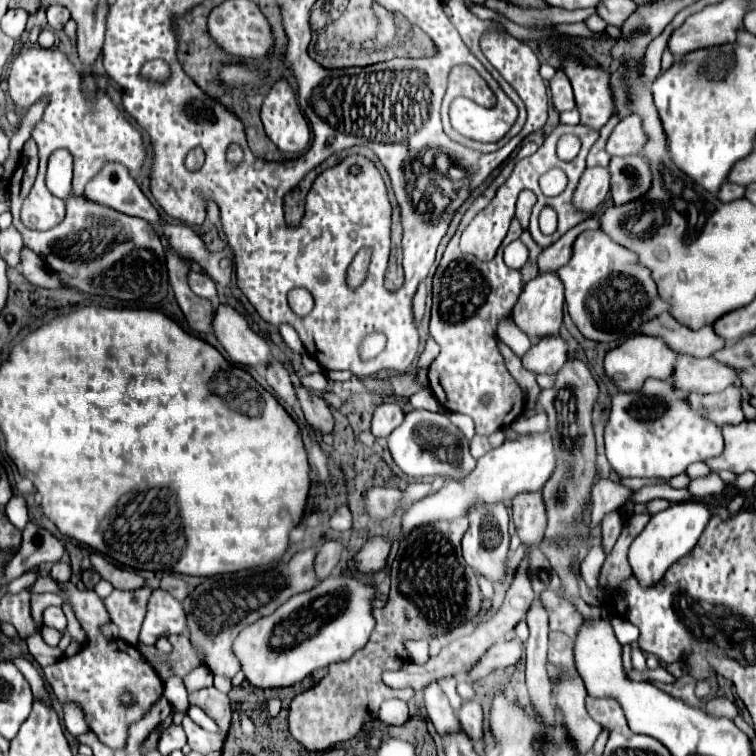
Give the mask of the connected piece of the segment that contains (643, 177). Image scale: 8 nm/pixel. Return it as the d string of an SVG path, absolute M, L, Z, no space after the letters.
M642 155L612 157L610 193L614 205L626 205L644 197L652 187L652 169Z

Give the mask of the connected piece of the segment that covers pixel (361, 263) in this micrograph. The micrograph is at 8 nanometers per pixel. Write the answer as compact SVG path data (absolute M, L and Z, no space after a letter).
M362 249L356 255L356 259L352 261L352 265L348 269L348 283L350 283L350 287L358 287L364 281L366 269L368 269L368 259L370 259L370 251Z

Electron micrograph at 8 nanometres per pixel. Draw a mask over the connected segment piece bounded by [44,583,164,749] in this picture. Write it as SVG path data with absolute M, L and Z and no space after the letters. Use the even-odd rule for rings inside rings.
M62 583L62 589L66 601L76 601L74 613L86 631L86 641L74 657L62 657L54 665L44 667L46 681L62 705L70 701L80 705L88 727L102 739L102 743L112 749L120 749L126 741L128 725L140 719L140 715L162 697L164 683L136 647L124 643L122 639L108 639L102 633L102 625L110 623L110 617L102 599L94 591L78 591L72 583ZM126 693L134 699L130 705L120 701Z

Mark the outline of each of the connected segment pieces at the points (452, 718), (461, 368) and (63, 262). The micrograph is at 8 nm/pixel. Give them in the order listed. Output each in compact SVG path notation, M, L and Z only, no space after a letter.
M436 681L430 683L422 691L422 697L424 697L424 705L426 705L426 711L428 711L428 717L434 723L434 727L436 727L438 733L444 733L444 731L460 731L460 723L456 719L456 713L450 707L446 695L442 693L442 689L438 687Z
M512 167L492 181L492 187L478 197L466 211L456 235L450 239L444 257L434 275L434 305L430 319L430 335L440 345L440 355L428 369L430 389L442 407L454 413L464 413L474 419L478 435L492 435L498 429L512 425L524 411L524 393L516 379L508 373L500 353L498 323L512 317L512 309L522 291L520 271L508 269L502 261L502 249L494 261L476 261L460 251L460 235L464 227L480 213L494 197L496 189L510 177Z
M28 139L20 155L20 167L10 177L6 189L10 193L10 213L14 215L14 227L20 231L24 245L40 255L66 287L74 287L90 295L108 295L122 301L162 301L166 297L166 259L160 237L152 225L144 223L142 219L120 215L118 211L108 211L106 207L96 207L84 197L72 197L70 153L52 153L46 171L46 187L50 193L68 201L64 221L50 231L32 231L24 227L20 221L20 207L32 189L36 171L38 155L34 141Z

